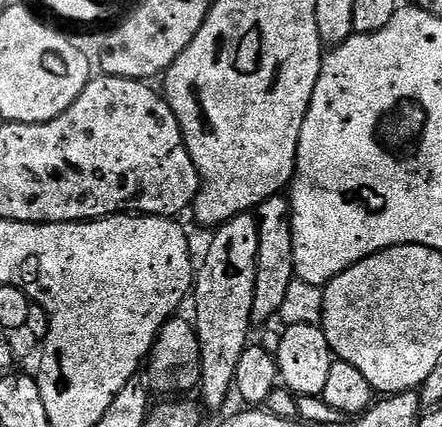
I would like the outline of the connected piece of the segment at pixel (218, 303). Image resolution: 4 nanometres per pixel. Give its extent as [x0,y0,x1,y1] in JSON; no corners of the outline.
[193,212,261,409]

